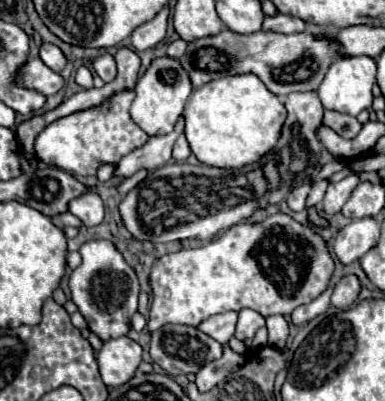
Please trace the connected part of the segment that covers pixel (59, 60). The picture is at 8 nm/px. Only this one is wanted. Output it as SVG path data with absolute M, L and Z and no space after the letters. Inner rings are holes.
M43 43L43 45L41 45L39 57L41 57L41 61L43 61L49 69L53 69L53 71L57 71L57 73L61 73L63 67L65 67L65 63L67 63L65 55L61 53L61 49L59 49L57 45L51 45L51 43Z

